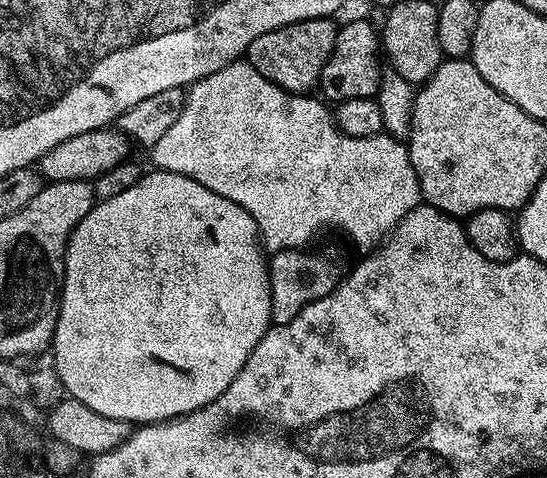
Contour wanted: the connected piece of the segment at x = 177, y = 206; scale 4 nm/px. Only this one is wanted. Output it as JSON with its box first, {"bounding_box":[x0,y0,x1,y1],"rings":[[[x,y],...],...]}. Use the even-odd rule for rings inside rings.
{"bounding_box":[53,169,272,425],"rings":[[[158,169],[148,170],[139,178],[137,185],[125,189],[125,193],[120,193],[118,197],[98,200],[89,214],[73,229],[71,239],[67,243],[67,252],[63,258],[63,289],[59,296],[59,320],[55,326],[53,354],[57,365],[57,373],[63,382],[64,392],[70,398],[81,401],[81,405],[89,405],[89,409],[93,409],[93,413],[101,413],[105,417],[117,417],[121,421],[132,425],[164,423],[166,419],[174,419],[181,415],[193,413],[197,409],[217,401],[217,397],[221,397],[221,393],[225,393],[225,389],[229,389],[229,385],[233,385],[233,377],[237,377],[237,373],[241,373],[245,361],[249,361],[249,353],[253,353],[253,349],[257,349],[257,341],[261,341],[261,337],[265,337],[265,333],[272,325],[271,272],[268,256],[265,254],[265,248],[259,237],[257,221],[253,221],[253,217],[249,217],[249,213],[245,213],[245,209],[241,209],[241,205],[233,205],[233,201],[229,201],[229,197],[220,197],[219,194],[213,193],[213,189],[205,189],[205,185],[197,185],[197,181],[193,181],[189,177],[181,177],[181,173],[169,173]]]}

